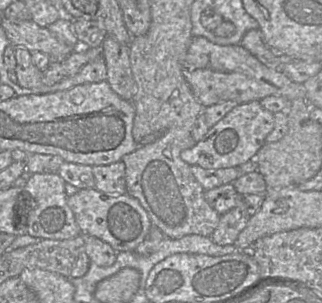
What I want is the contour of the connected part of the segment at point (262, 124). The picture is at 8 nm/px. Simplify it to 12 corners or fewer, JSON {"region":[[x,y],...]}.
{"region":[[259,101],[238,104],[181,159],[205,169],[254,158],[275,126]]}

